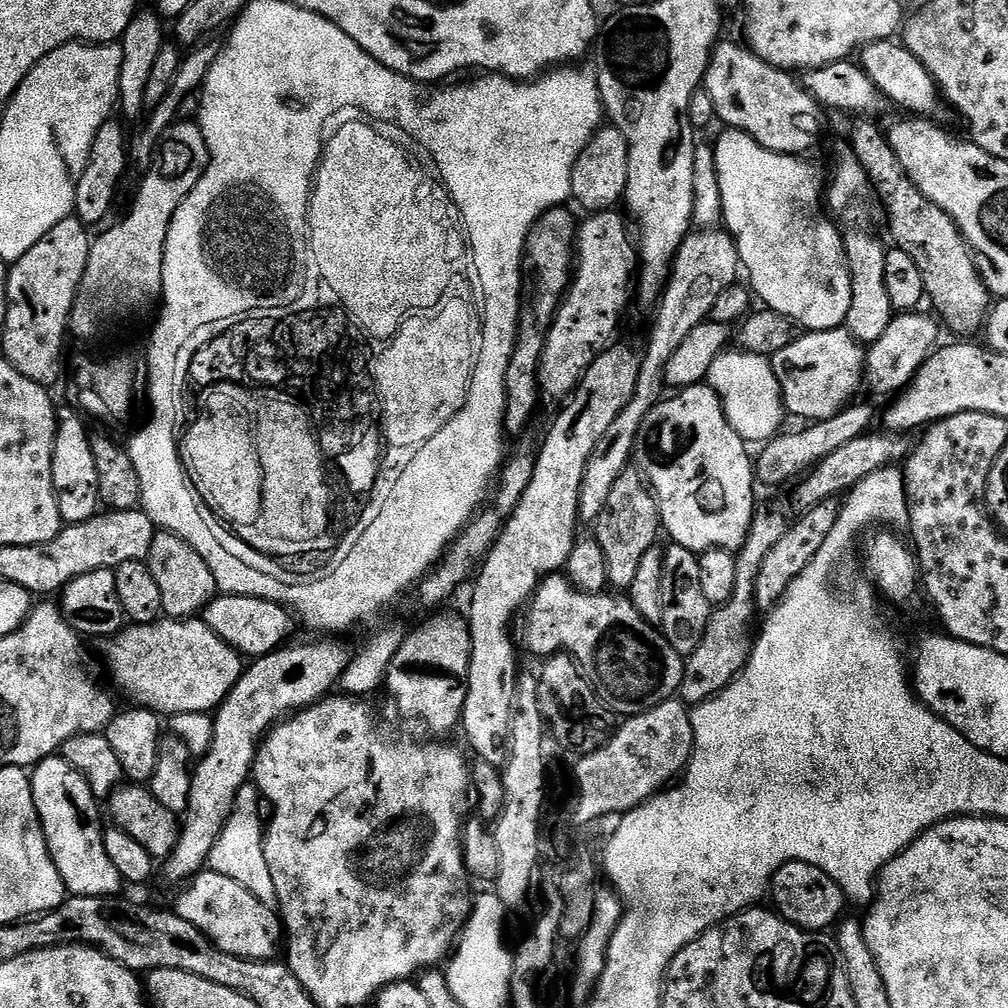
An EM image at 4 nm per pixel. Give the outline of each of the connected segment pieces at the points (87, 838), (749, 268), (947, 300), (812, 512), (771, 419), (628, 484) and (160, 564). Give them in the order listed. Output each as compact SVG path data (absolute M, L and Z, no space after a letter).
M60 754L55 756L47 756L45 760L40 761L39 764L35 765L35 767L31 769L30 775L32 777L32 797L34 798L34 806L40 815L40 825L44 827L44 837L48 843L48 853L52 856L52 861L58 870L58 874L62 878L65 889L67 889L67 891L74 896L115 897L117 893L119 893L116 891L122 887L122 881L120 875L118 874L118 869L114 866L114 862L110 862L110 858L106 855L106 846L104 845L105 825L103 823L100 824L100 812L102 816L102 808L101 805L100 808L98 805L96 805L99 804L98 797L96 797L90 790L90 786L86 782L86 778L82 778L82 774L78 770L74 770L74 766L70 766L70 762L66 762L63 755Z
M725 127L722 132L714 143L722 224L736 244L755 299L759 303L761 300L765 309L790 318L801 329L810 332L841 327L848 319L852 283L844 236L824 213L825 177L820 177L819 170L799 155L768 152L750 134L740 129Z
M855 117L853 121L850 126L850 150L866 171L875 197L877 194L879 200L888 207L891 243L914 259L914 264L922 274L925 295L940 314L943 325L962 335L959 336L962 338L969 337L966 335L975 331L977 333L987 319L992 300L956 223L910 182L887 135L875 125L875 121L865 117Z
M839 499L827 500L818 506L807 509L803 513L801 520L796 520L785 527L782 538L778 538L778 543L770 549L770 554L766 554L766 559L762 562L762 570L758 570L758 582L754 586L754 598L756 599L757 609L771 610L786 594L790 582L814 562L814 554L822 550L826 543L826 534L834 530L834 524L842 520L842 504Z
M726 350L714 358L706 383L715 390L724 407L730 426L739 431L746 442L767 442L781 431L780 423L786 420L784 400L780 396L772 361L767 356L750 354L743 350Z
M626 470L618 478L618 482L614 482L614 490L610 490L610 498L606 498L606 506L594 522L594 528L596 528L594 539L604 554L609 585L618 587L615 588L618 590L631 589L639 563L651 548L657 547L656 535L661 535L662 532L656 497L652 495L649 485L641 473L635 470Z
M157 531L154 542L150 542L150 554L146 563L150 574L154 574L154 586L158 586L165 617L174 620L199 617L204 607L218 595L214 574L210 574L198 550L194 550L194 546L182 542L182 538L174 534Z

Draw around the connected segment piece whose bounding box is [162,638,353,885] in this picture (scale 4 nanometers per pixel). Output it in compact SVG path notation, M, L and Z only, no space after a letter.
M316 638L313 644L289 643L253 659L234 690L230 690L228 697L215 709L212 742L199 757L200 765L198 760L192 773L190 802L179 821L180 837L162 864L164 876L170 883L179 885L191 881L193 876L205 871L210 854L236 807L236 796L249 783L256 749L268 729L289 714L325 699L339 685L353 653L348 652L346 645L335 644L332 640L335 639Z

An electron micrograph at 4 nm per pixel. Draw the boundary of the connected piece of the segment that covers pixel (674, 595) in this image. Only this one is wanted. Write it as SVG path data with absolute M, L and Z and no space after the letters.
M669 543L667 547L668 549L665 547L662 552L662 618L658 628L668 645L678 655L687 658L694 654L698 642L704 637L708 619L712 617L714 608L706 602L706 594L702 594L702 584L698 582L699 555L674 543Z

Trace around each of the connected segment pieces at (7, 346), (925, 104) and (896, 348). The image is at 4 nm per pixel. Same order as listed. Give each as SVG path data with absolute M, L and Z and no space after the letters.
M69 218L58 222L42 242L30 246L22 258L18 258L8 268L8 309L6 310L6 322L2 326L4 332L3 359L10 361L30 382L38 382L45 386L53 386L60 380L60 355L64 352L64 335L69 335L69 320L75 298L79 294L79 286L82 282L83 271L86 270L87 259L90 258L90 250L93 237L88 236L89 225L81 220Z
M891 39L865 44L859 49L859 56L858 64L864 75L870 78L870 82L874 82L874 86L878 86L881 94L895 107L897 104L908 111L905 113L915 114L920 118L935 117L935 112L942 105L940 90L926 66L922 66L922 62L918 62L918 58L914 58L903 43Z
M913 310L893 315L890 326L882 333L882 338L867 349L864 358L864 379L866 388L880 396L891 397L908 387L917 370L927 362L937 347L941 325L935 319L923 316L923 311Z

